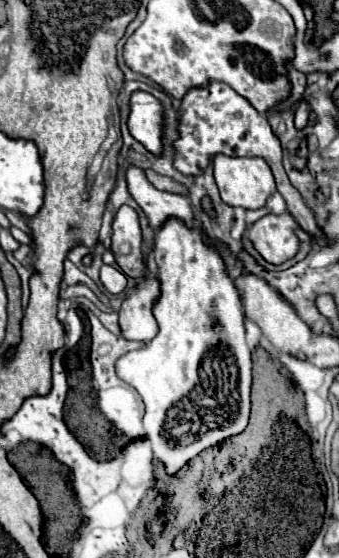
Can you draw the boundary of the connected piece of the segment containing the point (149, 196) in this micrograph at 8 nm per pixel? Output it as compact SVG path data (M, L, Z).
M131 165L127 169L127 185L129 185L129 193L133 195L137 205L143 209L143 213L149 221L149 227L153 231L157 231L157 227L161 227L161 223L165 223L165 219L169 219L169 215L173 215L175 219L185 219L185 223L189 223L189 227L193 227L193 223L201 223L195 217L193 205L189 203L187 197L155 189L145 179L143 169Z

